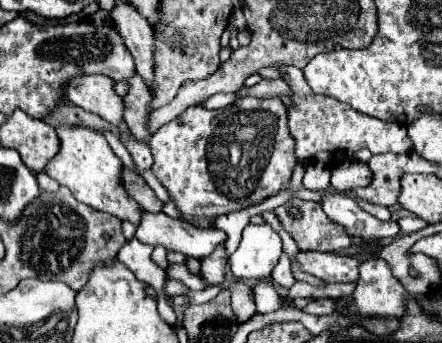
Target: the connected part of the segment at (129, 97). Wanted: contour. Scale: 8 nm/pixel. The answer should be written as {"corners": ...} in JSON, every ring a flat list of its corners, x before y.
{"corners":[[136,72,134,78,128,78,126,84,130,84,128,94,124,96,124,120,130,126,130,132,138,138,148,142,150,134,146,130,146,120,148,120,148,104,150,104,150,90,142,82,142,76]]}

